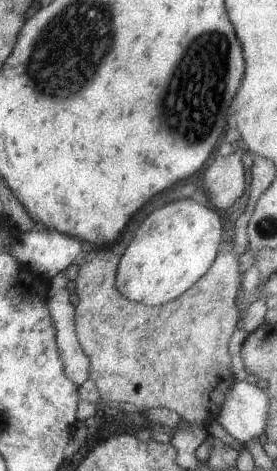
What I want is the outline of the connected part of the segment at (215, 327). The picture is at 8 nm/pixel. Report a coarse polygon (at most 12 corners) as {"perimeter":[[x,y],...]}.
{"perimeter":[[234,249],[177,298],[78,260],[78,341],[100,398],[219,414],[243,273]]}

